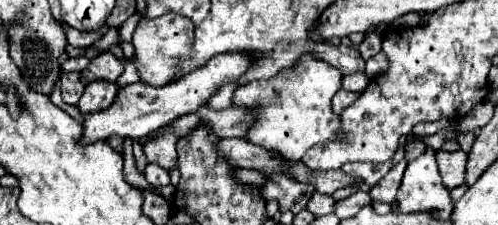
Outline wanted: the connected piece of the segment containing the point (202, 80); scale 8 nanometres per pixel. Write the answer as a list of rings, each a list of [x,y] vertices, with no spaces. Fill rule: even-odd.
[[[223,53],[213,57],[205,67],[183,75],[179,81],[169,83],[165,87],[151,87],[147,83],[133,83],[123,89],[119,89],[117,99],[113,105],[99,113],[87,113],[83,123],[83,143],[95,143],[95,141],[107,141],[111,135],[119,137],[133,137],[133,139],[145,139],[147,135],[153,135],[161,127],[169,125],[181,115],[193,113],[195,109],[203,107],[207,99],[219,89],[219,85],[225,79],[239,79],[251,65],[249,55],[243,53]]]

